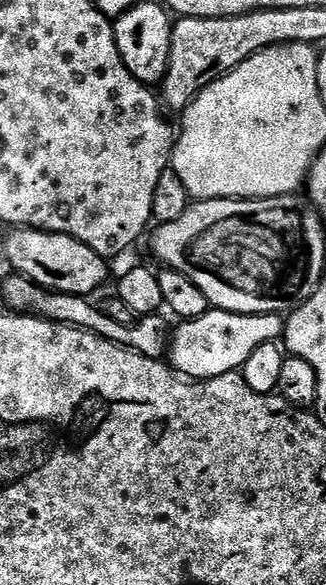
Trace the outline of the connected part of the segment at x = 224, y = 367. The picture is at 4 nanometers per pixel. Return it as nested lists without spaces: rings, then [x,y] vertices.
[[[211,309],[205,311],[200,317],[195,319],[187,319],[185,321],[179,322],[177,324],[178,328],[173,328],[170,337],[170,346],[168,348],[168,363],[171,368],[179,376],[185,377],[190,381],[201,381],[203,379],[215,379],[216,377],[224,377],[224,373],[232,373],[233,371],[241,372],[243,365],[248,361],[248,357],[252,357],[252,353],[260,345],[265,343],[273,343],[275,341],[281,340],[284,335],[284,319],[281,314],[276,315],[241,315],[240,313],[232,313],[231,311],[219,311],[217,309]]]

